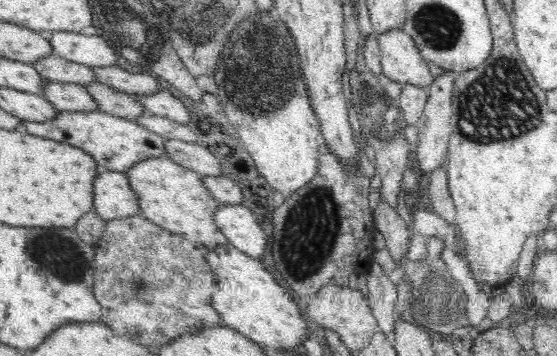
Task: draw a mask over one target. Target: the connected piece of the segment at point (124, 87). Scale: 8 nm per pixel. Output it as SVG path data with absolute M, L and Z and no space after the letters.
M118 65L93 67L95 78L100 83L130 95L150 95L159 91L157 77L149 72L131 73Z

